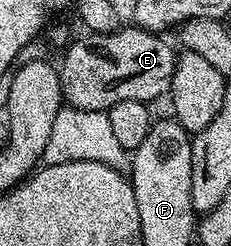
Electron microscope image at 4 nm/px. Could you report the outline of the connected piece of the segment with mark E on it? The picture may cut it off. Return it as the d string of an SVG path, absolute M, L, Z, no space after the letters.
M122 26L116 32L94 32L85 34L82 40L74 39L64 49L65 57L59 63L64 103L70 108L104 112L115 106L115 102L153 102L156 96L164 97L177 61L175 51L165 39L164 35L136 26Z

